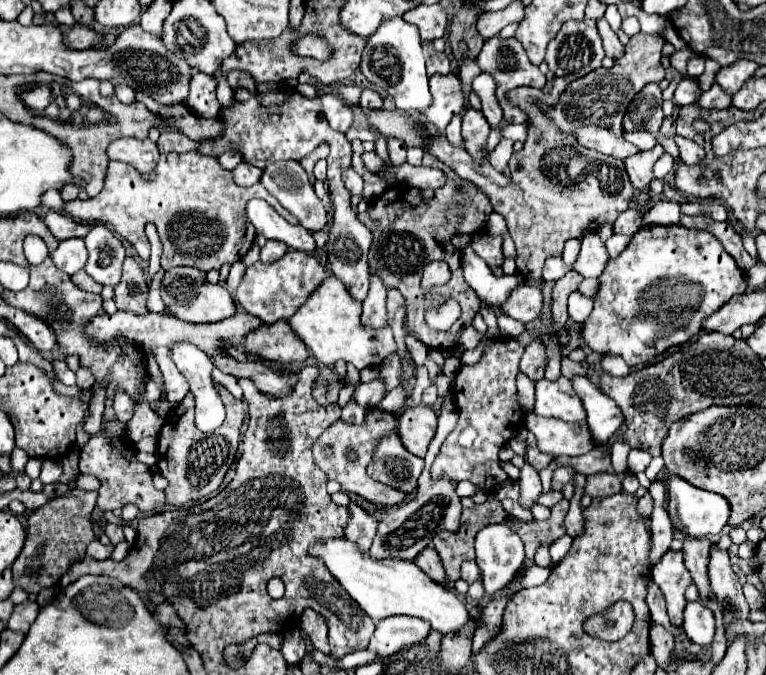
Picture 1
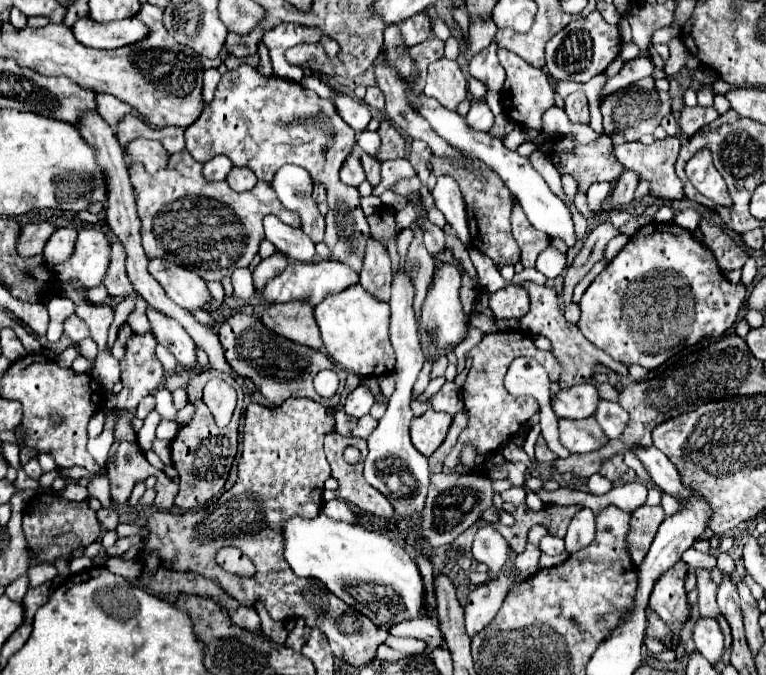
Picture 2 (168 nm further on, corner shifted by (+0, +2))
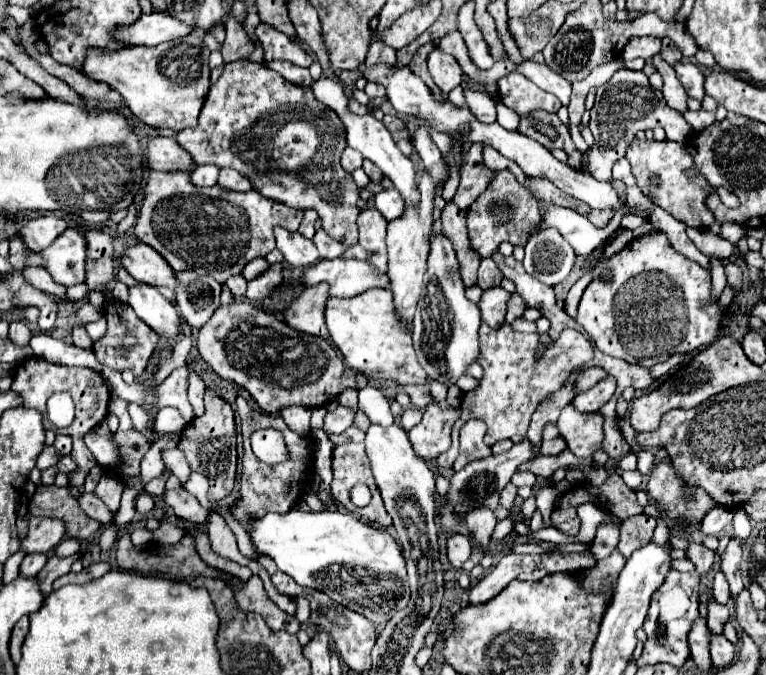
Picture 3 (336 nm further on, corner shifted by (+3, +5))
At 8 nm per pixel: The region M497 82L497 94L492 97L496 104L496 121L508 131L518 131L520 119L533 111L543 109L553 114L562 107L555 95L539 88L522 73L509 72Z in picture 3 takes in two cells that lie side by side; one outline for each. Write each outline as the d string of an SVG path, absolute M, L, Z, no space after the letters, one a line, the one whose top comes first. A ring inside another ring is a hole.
M509 72L497 82L498 87L495 90L502 103L515 111L520 118L541 109L553 114L562 107L561 101L555 95L539 88L522 73Z
M495 94L492 98L496 104L496 121L499 125L508 131L518 131L519 124L521 123L519 115L502 103L498 94Z

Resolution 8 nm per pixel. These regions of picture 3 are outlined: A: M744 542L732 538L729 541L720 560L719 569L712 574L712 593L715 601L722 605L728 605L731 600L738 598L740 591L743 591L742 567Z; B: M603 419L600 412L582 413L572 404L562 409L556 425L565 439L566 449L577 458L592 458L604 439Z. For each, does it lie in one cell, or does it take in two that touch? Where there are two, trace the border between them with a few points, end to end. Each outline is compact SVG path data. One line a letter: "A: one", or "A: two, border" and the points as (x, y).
A: two, border (719, 569), (728, 583), (731, 599)
B: one

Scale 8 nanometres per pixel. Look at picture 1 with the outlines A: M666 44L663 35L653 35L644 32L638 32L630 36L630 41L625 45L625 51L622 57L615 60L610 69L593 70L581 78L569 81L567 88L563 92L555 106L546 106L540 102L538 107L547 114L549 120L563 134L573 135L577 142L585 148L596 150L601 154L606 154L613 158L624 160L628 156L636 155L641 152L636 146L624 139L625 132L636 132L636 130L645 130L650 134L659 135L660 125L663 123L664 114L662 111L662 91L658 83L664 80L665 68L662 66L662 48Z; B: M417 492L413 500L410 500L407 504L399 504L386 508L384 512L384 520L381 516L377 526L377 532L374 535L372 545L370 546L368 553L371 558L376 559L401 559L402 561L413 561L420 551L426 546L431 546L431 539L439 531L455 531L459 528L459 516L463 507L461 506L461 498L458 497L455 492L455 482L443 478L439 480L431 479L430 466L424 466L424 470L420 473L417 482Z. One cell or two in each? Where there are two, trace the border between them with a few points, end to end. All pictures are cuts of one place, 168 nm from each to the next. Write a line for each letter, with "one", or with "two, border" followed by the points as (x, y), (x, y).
A: two, border (657, 83), (650, 82), (647, 84), (629, 103), (622, 120), (622, 126), (625, 131)
B: one

